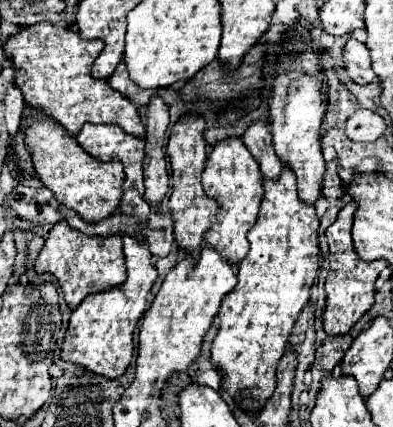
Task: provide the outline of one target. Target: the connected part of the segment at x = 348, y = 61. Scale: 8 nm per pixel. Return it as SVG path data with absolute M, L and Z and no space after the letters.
M353 37L343 47L343 69L347 71L349 79L357 85L367 85L375 79L369 61L369 51L365 49L363 43L355 41Z

